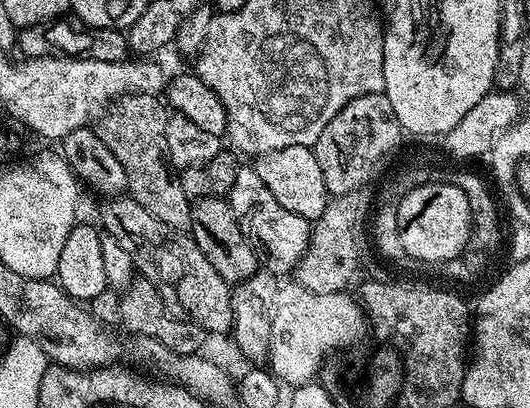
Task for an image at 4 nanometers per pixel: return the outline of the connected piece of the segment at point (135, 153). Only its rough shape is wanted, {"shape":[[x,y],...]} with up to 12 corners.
{"shape":[[134,92],[98,131],[127,195],[188,230],[192,204],[170,167],[169,109]]}

